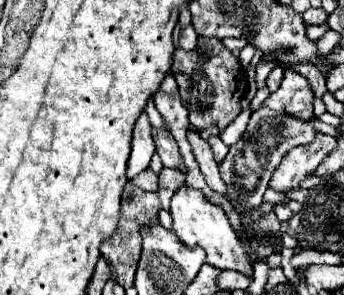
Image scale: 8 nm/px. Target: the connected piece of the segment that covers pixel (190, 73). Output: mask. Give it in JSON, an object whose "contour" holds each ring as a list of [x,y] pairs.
{"contour":[[[199,37],[193,51],[175,49],[171,73],[177,81],[183,105],[189,111],[189,123],[195,131],[209,127],[225,131],[225,127],[241,113],[239,103],[247,93],[247,75],[239,63],[239,57],[235,57],[219,39]]]}

